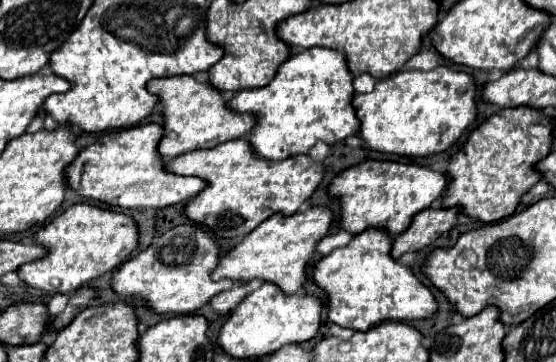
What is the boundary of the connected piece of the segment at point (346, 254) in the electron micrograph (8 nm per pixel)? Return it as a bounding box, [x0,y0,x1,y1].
[312,229,438,331]

